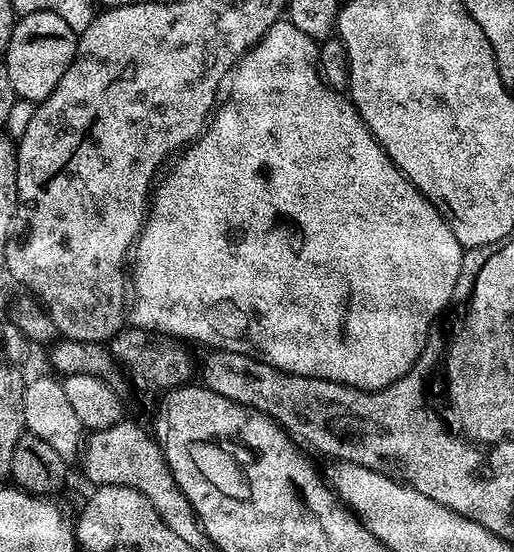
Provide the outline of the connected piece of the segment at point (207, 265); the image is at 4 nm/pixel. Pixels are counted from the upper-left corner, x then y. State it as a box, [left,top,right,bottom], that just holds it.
[127,20,463,391]

